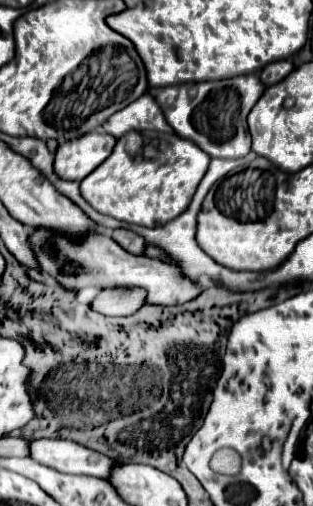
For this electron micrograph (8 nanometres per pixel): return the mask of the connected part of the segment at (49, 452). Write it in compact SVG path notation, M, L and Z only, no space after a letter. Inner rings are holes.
M30 440L30 458L38 464L54 468L66 474L88 474L96 478L108 478L108 470L112 470L112 458L92 452L80 444L72 444L70 440Z

